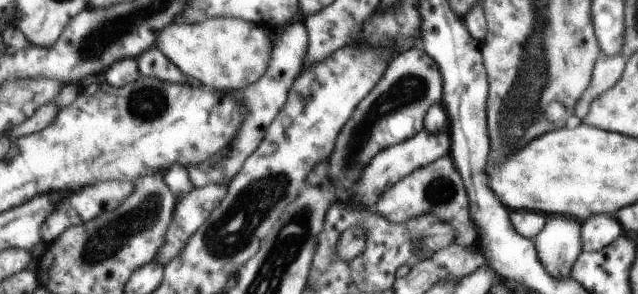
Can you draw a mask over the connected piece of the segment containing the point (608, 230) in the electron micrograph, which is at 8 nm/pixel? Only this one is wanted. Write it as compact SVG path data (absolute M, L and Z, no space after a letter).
M596 215L596 219L586 219L582 225L583 252L600 251L611 245L622 231L622 227L610 215Z

